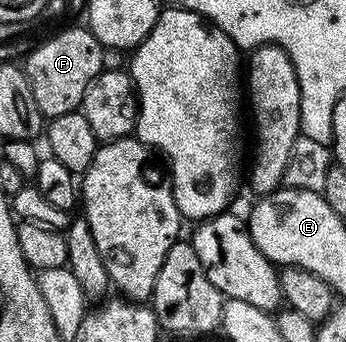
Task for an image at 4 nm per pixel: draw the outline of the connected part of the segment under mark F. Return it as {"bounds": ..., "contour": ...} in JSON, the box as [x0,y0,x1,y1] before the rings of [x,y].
{"bounds":[22,27,105,118],"contour":[[[87,27],[68,28],[49,40],[44,40],[25,60],[22,60],[24,72],[28,75],[30,90],[34,94],[34,102],[38,102],[38,110],[51,118],[58,114],[70,114],[77,111],[86,94],[86,86],[94,82],[94,78],[105,71],[105,47]]]}

